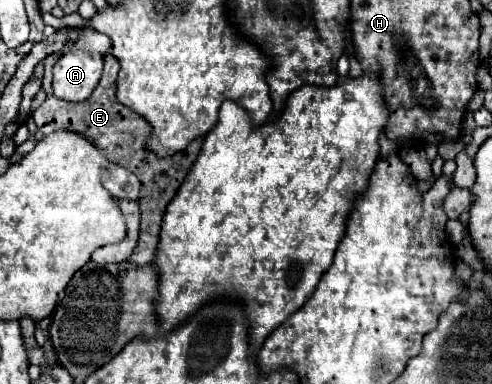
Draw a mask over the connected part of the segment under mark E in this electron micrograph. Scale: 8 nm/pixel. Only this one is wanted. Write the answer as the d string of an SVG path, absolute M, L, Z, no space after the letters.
M107 54L105 56L103 78L101 78L99 86L95 88L95 92L85 102L73 104L73 102L57 98L57 96L47 96L43 106L39 110L35 110L33 120L35 120L35 124L39 126L39 130L43 134L51 134L55 130L71 130L71 132L81 134L83 138L93 142L103 152L105 158L109 158L115 164L123 164L125 168L129 168L141 180L139 242L137 242L133 254L127 258L129 264L133 264L135 268L141 268L141 266L151 264L153 258L155 258L157 236L159 236L159 230L161 230L161 220L163 220L163 214L165 214L165 206L171 202L171 198L175 196L175 192L183 184L189 168L193 166L193 162L195 162L195 158L201 150L203 138L193 140L185 150L181 150L179 154L173 154L169 158L157 158L153 152L149 152L145 148L145 140L149 138L149 132L151 132L147 120L137 116L131 108L119 104L117 98L115 98L117 72L119 72L119 62L111 54Z

